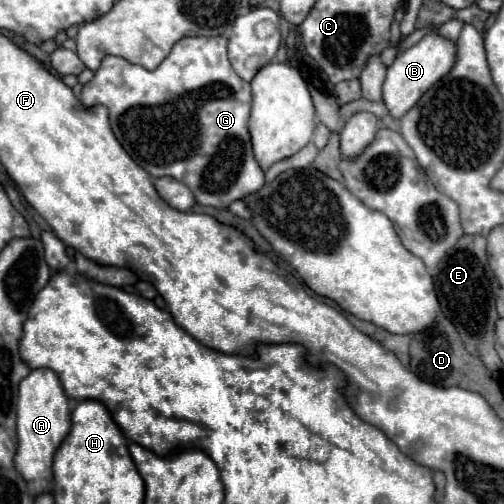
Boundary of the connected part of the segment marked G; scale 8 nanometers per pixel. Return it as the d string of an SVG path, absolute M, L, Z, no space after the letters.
M226 36L182 38L156 70L130 64L120 56L104 56L94 78L84 84L80 94L80 102L86 108L102 104L110 110L112 132L138 166L154 178L170 176L180 180L192 190L198 204L214 208L228 208L234 200L246 198L264 186L264 172L252 156L248 134L250 84L236 76L226 48Z

